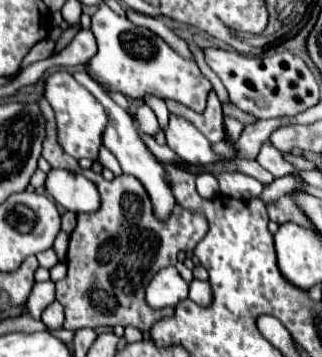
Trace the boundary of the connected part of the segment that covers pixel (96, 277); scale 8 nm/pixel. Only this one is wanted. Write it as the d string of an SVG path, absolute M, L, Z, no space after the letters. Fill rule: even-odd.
M39 99L39 105L47 117L47 137L43 143L45 161L53 169L65 167L69 171L81 171L101 193L101 209L97 213L77 215L77 227L71 233L67 251L69 273L63 281L57 281L57 301L65 307L63 329L133 325L145 333L155 321L173 315L173 307L151 309L145 303L145 287L159 269L177 263L179 251L193 249L195 243L205 237L205 217L175 205L175 225L167 225L167 221L161 223L161 219L153 215L149 195L145 195L145 189L133 175L119 175L117 179L107 181L91 169L81 169L77 159L65 155L57 143L57 121L51 105L45 99Z

